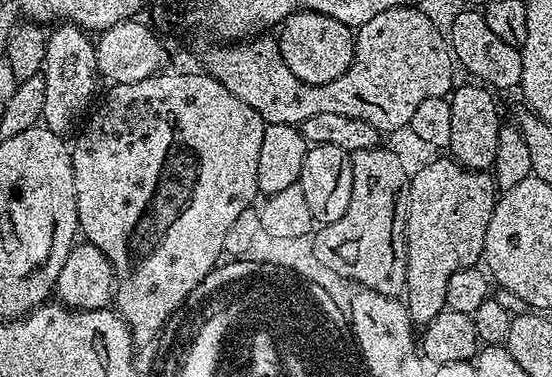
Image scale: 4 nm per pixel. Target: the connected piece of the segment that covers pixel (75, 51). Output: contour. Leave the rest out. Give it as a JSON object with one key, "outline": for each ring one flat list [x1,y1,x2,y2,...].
{"outline":[[59,26,47,43,47,67,45,69,45,87,41,98,45,100,43,116,47,119,47,128,55,136,67,136,70,132,78,133,83,119,91,112,95,104,95,95,101,92,100,77,97,75,97,51,83,36,84,33,75,26]]}

